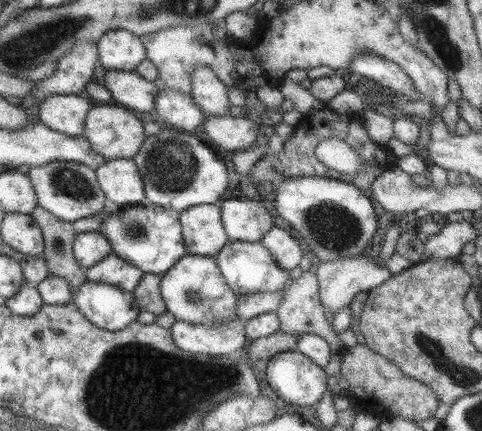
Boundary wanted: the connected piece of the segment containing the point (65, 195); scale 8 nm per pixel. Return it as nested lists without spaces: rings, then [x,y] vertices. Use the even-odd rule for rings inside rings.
[[[52,161],[47,165],[29,167],[25,173],[33,186],[37,205],[61,221],[73,222],[81,217],[99,213],[106,197],[96,180],[96,173],[86,165],[71,161]]]

